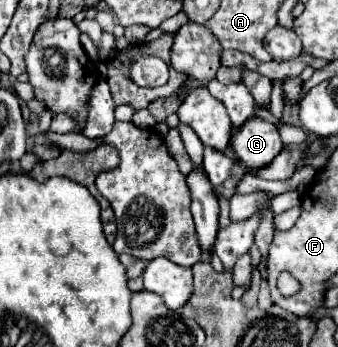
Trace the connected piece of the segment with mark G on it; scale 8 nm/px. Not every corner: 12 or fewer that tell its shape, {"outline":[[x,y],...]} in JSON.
{"outline":[[258,117],[236,129],[230,145],[252,171],[284,147],[278,129]]}

